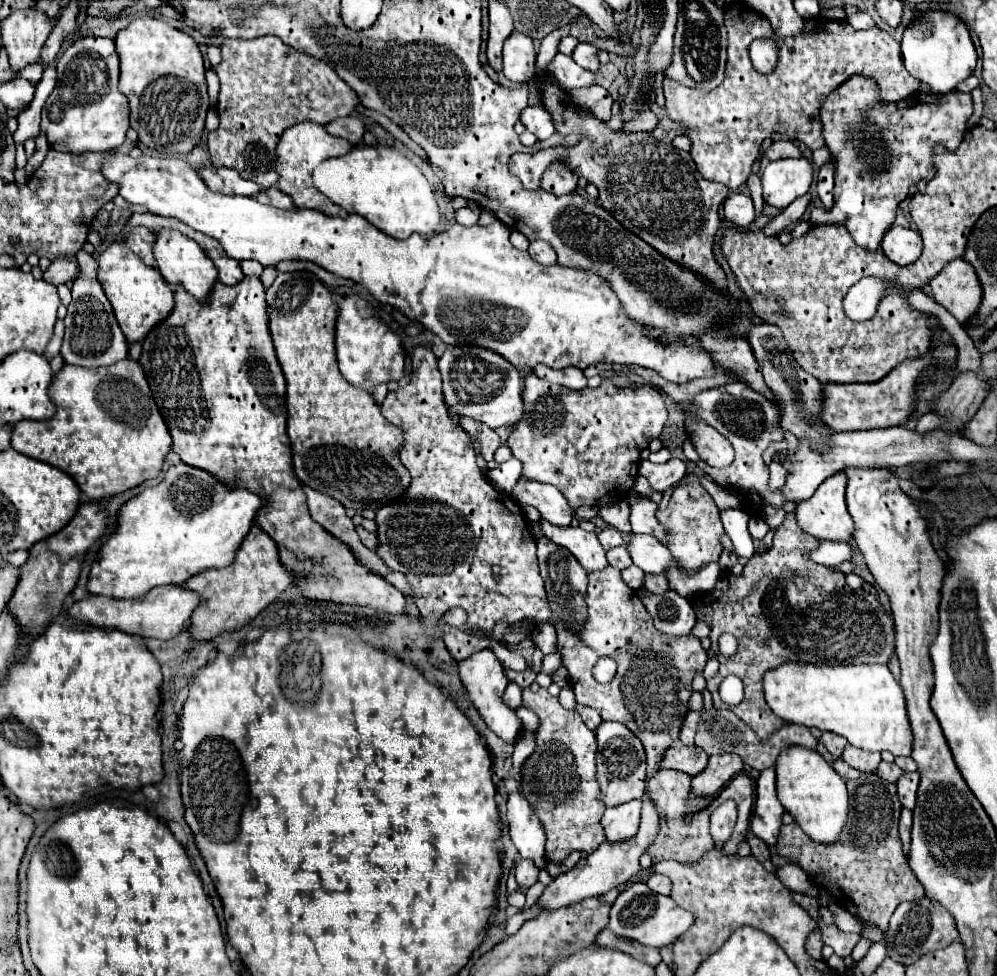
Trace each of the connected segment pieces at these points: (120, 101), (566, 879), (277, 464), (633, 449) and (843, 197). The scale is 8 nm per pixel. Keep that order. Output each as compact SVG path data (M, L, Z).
M77 39L59 57L57 73L55 91L45 101L41 115L41 131L45 131L49 145L57 151L69 153L107 151L121 147L129 129L129 103L127 97L117 89L119 57L113 39Z
M647 791L641 797L641 801L643 801L643 817L641 817L641 825L639 825L637 835L631 837L629 841L623 841L623 843L609 843L609 841L601 843L599 849L593 851L587 859L581 859L571 871L567 871L563 875L559 875L557 879L553 879L545 887L545 891L539 897L537 905L541 905L543 909L561 909L561 907L567 907L571 903L581 903L587 897L599 897L599 895L607 893L613 887L625 885L641 869L639 867L639 857L655 841L655 835L657 835L659 825L661 825L659 813L655 811L655 805L649 799Z
M245 277L237 285L223 285L217 281L205 301L195 301L193 295L177 285L173 311L143 339L139 365L145 371L153 399L173 437L173 451L181 457L183 463L205 469L217 475L223 483L231 485L233 481L233 485L241 485L265 497L267 503L261 507L255 523L275 539L281 563L289 571L297 573L303 595L309 599L367 605L393 615L403 615L407 607L405 595L379 575L369 573L363 565L359 565L349 547L329 535L309 515L305 493L291 469L285 407L287 385L271 339L265 291L267 289L259 277Z
M531 373L525 379L523 403L525 415L509 435L509 449L517 459L523 461L523 477L537 483L555 485L567 497L571 509L579 509L581 505L601 507L627 499L625 495L629 495L637 477L641 449L659 437L667 421L667 409L661 393L647 383L635 383L635 387L617 389L615 393L605 391L603 385L595 389L585 387L581 391L573 391L553 385Z
M853 75L841 83L831 95L823 101L819 119L821 119L821 135L825 139L825 147L831 151L831 163L835 165L834 205L833 209L813 209L809 223L811 225L835 224L847 227L855 243L871 253L875 253L881 245L885 231L893 225L897 207L907 199L909 187L921 181L931 181L933 165L931 165L931 147L935 143L945 145L949 151L955 151L967 131L967 119L973 113L973 101L969 93L953 91L947 95L919 93L917 101L895 101L885 103L879 99L879 85L873 83L871 77Z

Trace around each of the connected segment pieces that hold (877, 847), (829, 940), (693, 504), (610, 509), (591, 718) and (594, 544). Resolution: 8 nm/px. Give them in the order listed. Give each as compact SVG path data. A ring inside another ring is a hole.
M837 759L833 763L833 769L845 779L849 791L849 821L839 841L835 845L825 847L821 843L815 843L813 839L807 839L799 825L791 823L781 827L777 851L779 855L787 855L789 861L799 865L819 889L831 893L845 911L865 923L879 927L881 931L887 931L889 919L899 903L915 901L925 895L923 885L917 881L917 877L907 865L897 833L901 813L897 787L895 783L889 783L875 773L861 773L849 767L843 759ZM887 869L899 873L901 879L897 885L889 885L885 881Z
M821 925L821 933L823 933L823 943L831 945L835 955L839 955L839 957L851 955L853 947L859 941L857 933L843 933L835 925Z
M687 475L687 483L673 489L671 501L665 511L657 511L659 523L667 531L667 547L673 551L673 555L681 561L683 569L697 571L705 567L707 563L719 561L719 555L723 551L721 547L721 535L723 523L719 519L719 509L713 503L711 495L705 491L705 487L699 483L697 475Z
M607 505L607 507L601 507L599 515L609 525L613 525L615 529L631 531L631 525L629 525L629 507L625 507L625 505Z
M578 704L576 706L576 711L579 711L579 715L581 715L581 719L585 721L585 725L591 729L591 731L595 731L599 725L601 725L601 715L595 711L595 709L589 709L589 707L585 705Z
M541 519L541 525L543 525L543 533L553 543L569 549L587 573L603 571L607 567L605 549L601 547L601 543L597 539L597 533L583 531L581 527L565 527L565 529L553 527L551 523L547 523L543 519Z

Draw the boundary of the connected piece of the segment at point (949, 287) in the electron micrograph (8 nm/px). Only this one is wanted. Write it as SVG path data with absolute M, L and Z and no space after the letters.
M953 259L931 279L933 299L945 307L959 323L973 317L981 303L981 285L969 263Z

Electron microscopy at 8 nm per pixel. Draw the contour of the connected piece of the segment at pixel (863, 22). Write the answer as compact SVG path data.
M855 11L853 15L847 17L847 23L853 25L855 29L867 29L873 25L873 19L865 11Z

